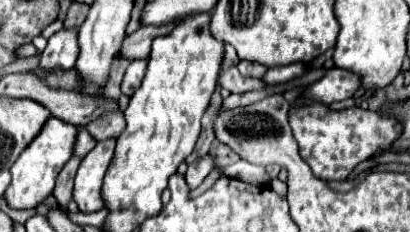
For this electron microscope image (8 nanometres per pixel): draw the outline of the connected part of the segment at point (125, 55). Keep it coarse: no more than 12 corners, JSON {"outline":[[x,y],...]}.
{"outline":[[139,28],[125,36],[115,58],[147,58],[153,38],[169,34],[169,28]]}

